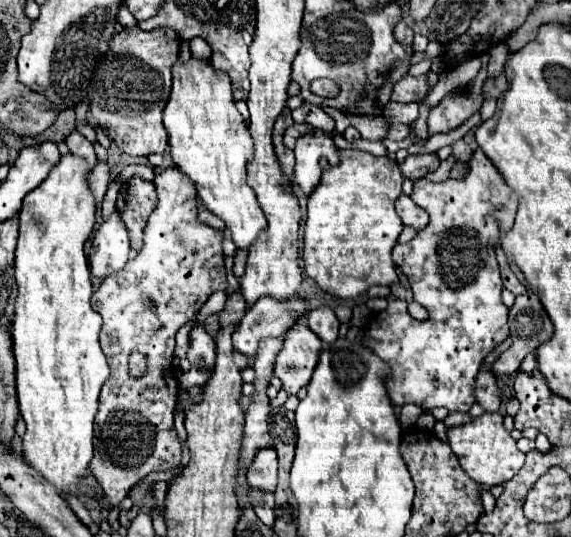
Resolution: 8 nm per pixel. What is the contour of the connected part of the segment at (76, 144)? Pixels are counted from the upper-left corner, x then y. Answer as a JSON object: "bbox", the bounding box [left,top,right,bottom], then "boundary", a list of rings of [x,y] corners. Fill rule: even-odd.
{"bbox":[67,132,97,170],"boundary":[[[73,132],[67,136],[67,146],[69,146],[69,152],[73,156],[79,156],[83,160],[87,160],[87,166],[89,170],[93,170],[93,166],[97,164],[97,158],[95,158],[95,150],[93,150],[93,144],[79,132]]]}

